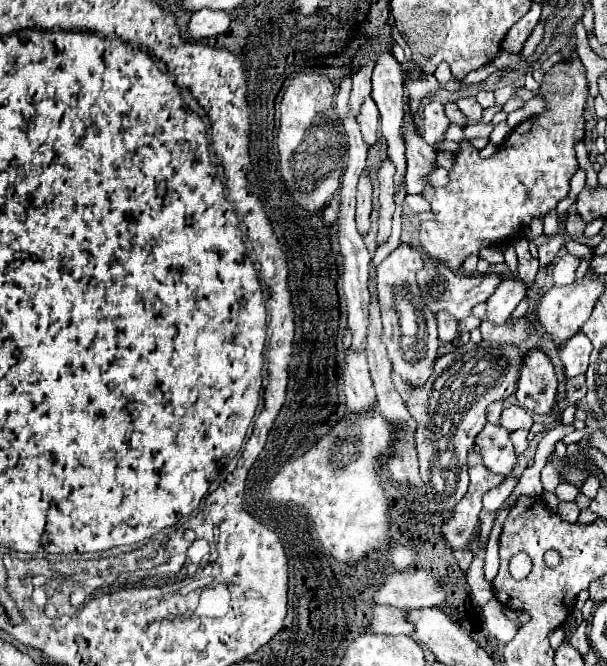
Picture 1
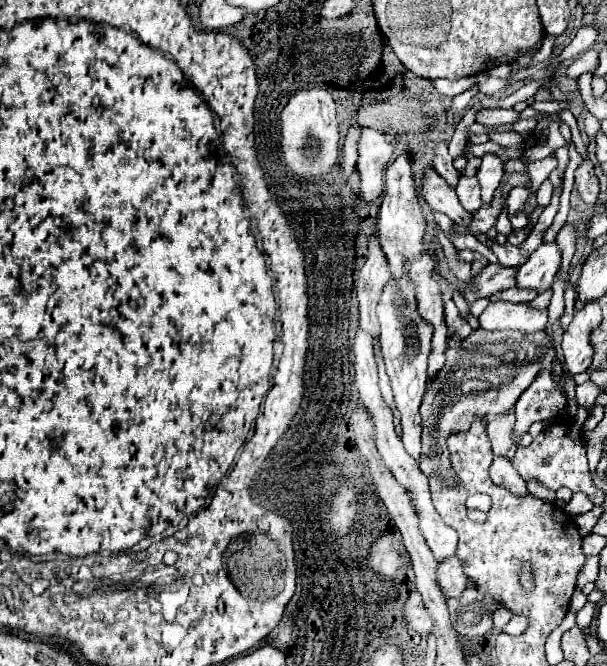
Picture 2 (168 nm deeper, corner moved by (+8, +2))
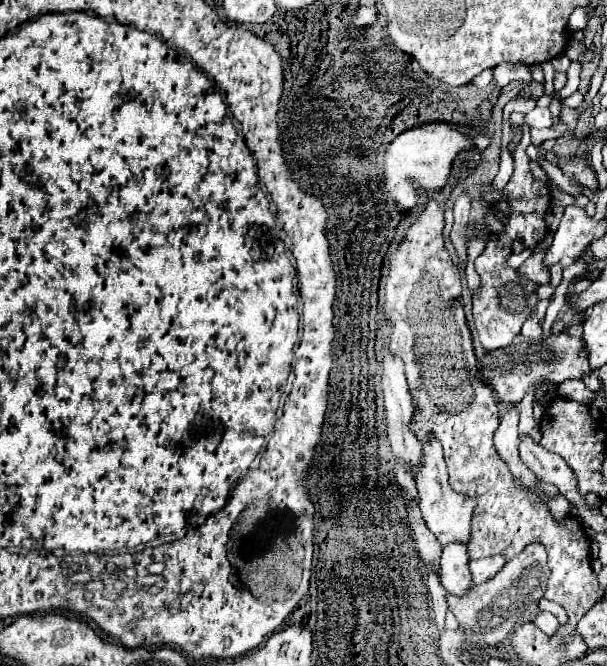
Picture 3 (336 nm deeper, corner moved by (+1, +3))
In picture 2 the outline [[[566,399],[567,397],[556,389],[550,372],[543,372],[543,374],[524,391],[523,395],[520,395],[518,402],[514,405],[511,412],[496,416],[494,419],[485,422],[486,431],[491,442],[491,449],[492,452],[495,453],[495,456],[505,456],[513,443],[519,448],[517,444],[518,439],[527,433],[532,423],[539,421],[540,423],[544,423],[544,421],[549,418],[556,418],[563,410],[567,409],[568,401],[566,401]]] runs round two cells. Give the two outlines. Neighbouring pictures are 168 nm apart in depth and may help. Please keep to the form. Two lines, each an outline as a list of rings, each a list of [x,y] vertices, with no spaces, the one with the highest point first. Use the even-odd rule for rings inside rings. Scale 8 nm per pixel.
[[[543,372],[523,395],[520,395],[512,410],[516,417],[512,434],[514,445],[519,448],[518,439],[527,433],[532,423],[544,423],[566,410],[566,399],[567,397],[556,389],[550,372]]]
[[[512,411],[485,422],[486,431],[491,442],[491,449],[495,456],[505,456],[506,452],[512,447],[512,434],[515,422],[515,413]]]

